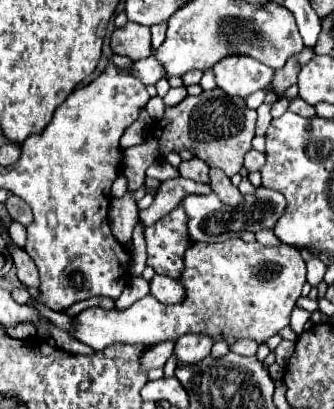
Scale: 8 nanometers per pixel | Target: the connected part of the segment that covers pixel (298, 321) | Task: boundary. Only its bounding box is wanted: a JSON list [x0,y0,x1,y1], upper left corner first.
[290,308,310,334]

